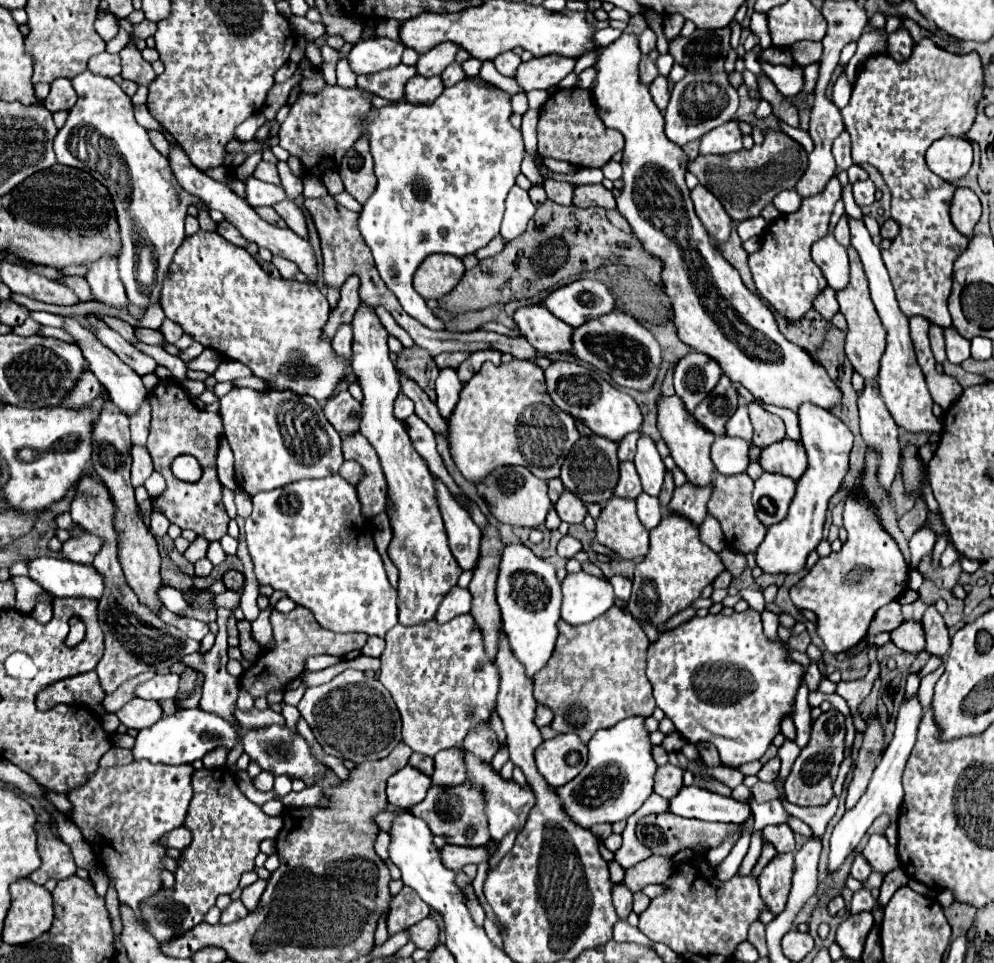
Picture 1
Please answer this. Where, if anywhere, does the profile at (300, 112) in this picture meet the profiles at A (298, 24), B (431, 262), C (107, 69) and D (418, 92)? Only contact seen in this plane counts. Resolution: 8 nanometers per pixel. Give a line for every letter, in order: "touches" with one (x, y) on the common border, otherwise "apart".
A: apart
B: apart
C: apart
D: apart

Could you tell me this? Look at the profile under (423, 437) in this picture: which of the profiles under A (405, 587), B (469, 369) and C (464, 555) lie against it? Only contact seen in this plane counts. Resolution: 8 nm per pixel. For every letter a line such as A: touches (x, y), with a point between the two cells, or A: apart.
A: touches (416, 450)
B: apart
C: touches (445, 484)

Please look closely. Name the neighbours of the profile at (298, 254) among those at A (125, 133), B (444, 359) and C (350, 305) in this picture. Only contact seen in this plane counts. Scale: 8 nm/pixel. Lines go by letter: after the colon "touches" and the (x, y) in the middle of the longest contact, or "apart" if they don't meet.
A: touches (179, 183)
B: apart
C: apart

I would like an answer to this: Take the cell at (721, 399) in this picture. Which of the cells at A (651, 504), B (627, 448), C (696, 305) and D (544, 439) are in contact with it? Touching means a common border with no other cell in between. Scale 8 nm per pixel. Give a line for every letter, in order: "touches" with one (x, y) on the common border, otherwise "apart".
A: apart
B: apart
C: touches (729, 378)
D: apart

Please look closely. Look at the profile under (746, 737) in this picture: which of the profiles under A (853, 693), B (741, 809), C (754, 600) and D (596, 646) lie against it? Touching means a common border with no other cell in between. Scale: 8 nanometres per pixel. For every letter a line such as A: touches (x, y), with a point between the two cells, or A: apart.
A: apart
B: apart
C: touches (755, 610)
D: touches (647, 676)

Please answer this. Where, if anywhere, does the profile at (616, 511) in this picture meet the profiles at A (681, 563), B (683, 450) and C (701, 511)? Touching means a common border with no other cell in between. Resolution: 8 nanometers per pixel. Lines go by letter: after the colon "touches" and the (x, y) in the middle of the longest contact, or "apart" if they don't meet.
A: touches (648, 546)
B: apart
C: apart

